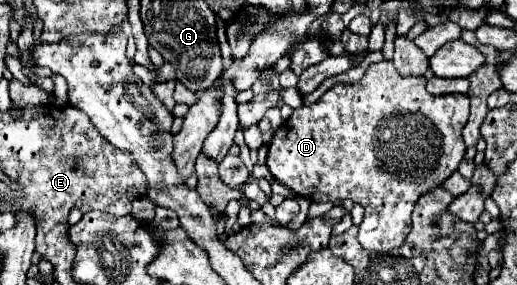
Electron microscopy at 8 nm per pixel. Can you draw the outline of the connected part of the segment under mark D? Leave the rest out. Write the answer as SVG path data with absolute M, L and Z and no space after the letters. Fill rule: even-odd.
M385 60L385 62L379 62L379 64L371 64L371 66L369 66L369 68L367 68L367 72L365 72L365 76L363 76L363 78L361 78L361 80L359 80L359 82L353 82L353 84L335 84L335 86L333 86L333 88L329 88L329 90L327 90L327 92L325 92L325 94L323 94L323 96L321 96L321 100L317 100L317 102L315 102L315 104L311 104L311 106L301 106L301 108L297 108L297 110L295 110L295 112L293 112L293 116L291 116L291 118L289 118L289 120L287 120L287 122L285 122L285 136L283 136L283 124L281 124L281 126L279 126L279 128L277 128L277 132L275 132L275 136L273 136L273 140L271 140L271 144L269 144L269 154L267 154L267 166L269 166L269 170L271 170L271 174L273 174L273 178L275 178L275 180L279 180L279 182L281 182L281 184L285 184L285 186L287 186L287 188L291 188L291 190L293 190L293 192L295 192L295 194L297 194L297 196L303 196L303 198L309 198L309 200L311 200L311 202L337 202L337 200L343 200L343 198L349 198L349 200L353 200L353 202L355 202L355 204L361 204L361 206L363 206L363 208L365 208L365 218L363 218L363 222L361 222L361 226L359 226L359 236L357 236L357 240L359 240L359 244L361 244L361 246L363 246L363 248L365 248L365 250L373 250L373 252L389 252L389 250L395 250L395 248L399 248L399 246L401 246L401 244L403 244L403 242L405 242L405 240L407 240L407 234L409 234L409 232L411 232L411 210L413 210L413 206L415 206L415 202L417 202L417 200L419 200L419 196L421 196L421 194L425 194L425 192L429 192L429 190L433 190L433 188L437 188L437 186L441 186L441 184L443 184L443 182L445 182L445 180L447 180L447 178L449 178L449 176L451 176L451 174L453 174L453 172L455 172L455 170L457 170L457 166L459 166L459 162L461 162L461 160L463 160L463 156L465 156L465 148L467 148L467 146L465 146L465 142L463 142L463 134L461 134L461 130L463 130L463 126L465 126L465 122L467 122L467 116L469 116L469 98L467 98L467 96L465 96L465 94L445 94L445 96L435 96L435 94L429 94L429 92L427 92L427 90L425 90L425 84L427 84L427 80L425 80L425 78L423 78L423 76L417 76L417 78L415 78L415 76L401 76L401 74L399 74L399 72L397 72L397 70L395 70L395 66L393 66L393 62L389 62L389 60ZM403 116L413 116L413 128L411 128L411 132L405 132L405 136L403 136L403 128L401 128L401 126L399 126L399 122L401 122L401 120L403 120ZM389 136L391 136L391 138L401 138L401 136L403 136L403 138L407 138L407 144L401 144L401 146L405 146L405 150L401 150L401 152L399 152L399 154L397 154L397 150L393 150L393 148L391 148L391 146L393 146L393 144L391 144L391 140L389 140Z

